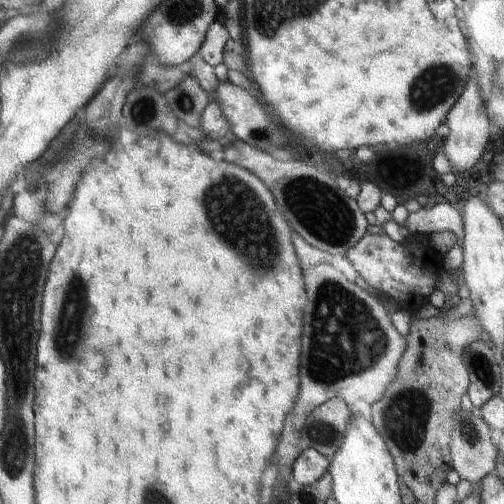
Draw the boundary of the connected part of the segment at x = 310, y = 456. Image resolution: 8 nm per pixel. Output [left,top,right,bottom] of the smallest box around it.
[292,446,329,487]

